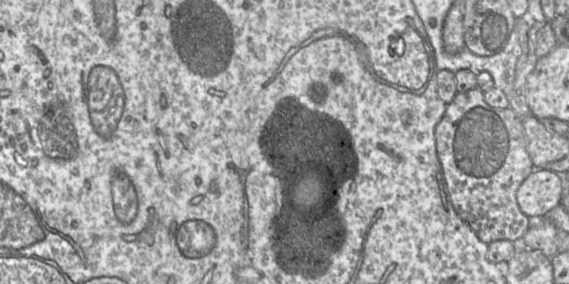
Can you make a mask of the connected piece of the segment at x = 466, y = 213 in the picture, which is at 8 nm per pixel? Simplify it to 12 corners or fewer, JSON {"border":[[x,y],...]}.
{"border":[[457,92],[435,127],[450,201],[488,244],[523,237],[522,118]]}

